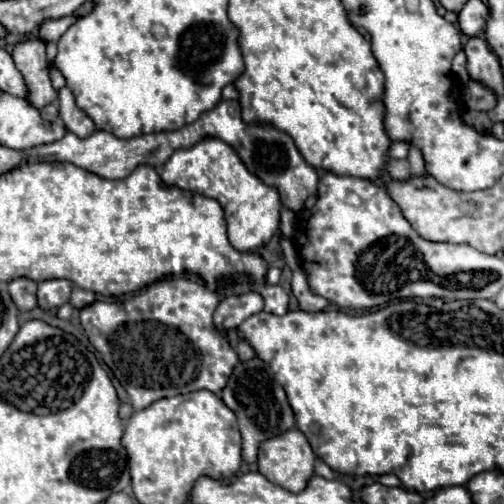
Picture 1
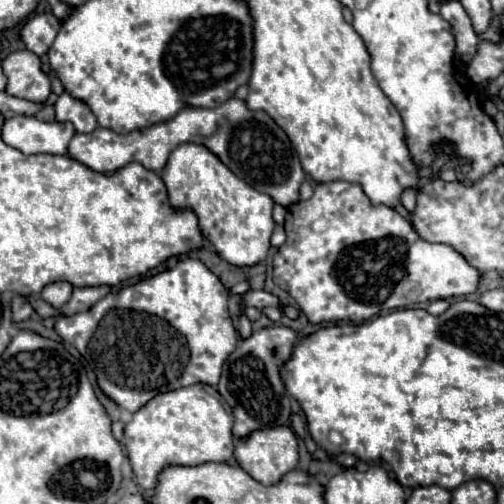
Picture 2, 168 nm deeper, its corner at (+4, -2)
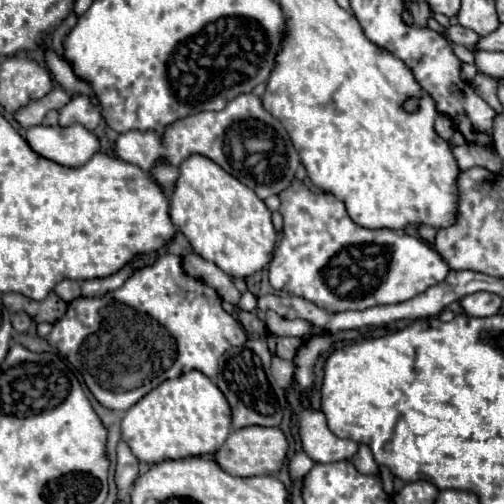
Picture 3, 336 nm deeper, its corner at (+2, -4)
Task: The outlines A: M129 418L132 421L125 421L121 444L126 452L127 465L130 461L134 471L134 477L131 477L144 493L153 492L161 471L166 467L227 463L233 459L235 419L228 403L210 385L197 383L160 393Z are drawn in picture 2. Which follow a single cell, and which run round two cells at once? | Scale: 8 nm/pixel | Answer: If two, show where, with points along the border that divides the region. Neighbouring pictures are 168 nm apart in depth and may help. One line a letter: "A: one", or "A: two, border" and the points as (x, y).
A: one

